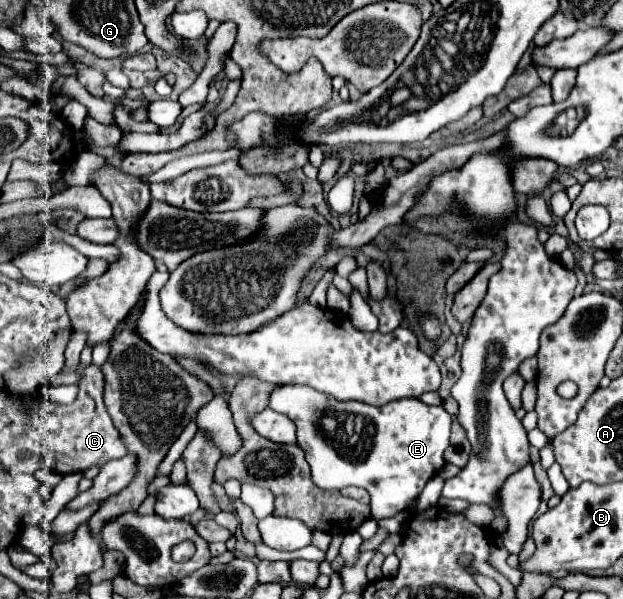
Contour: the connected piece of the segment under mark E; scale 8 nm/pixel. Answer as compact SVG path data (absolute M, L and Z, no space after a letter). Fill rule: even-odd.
M277 386L269 398L269 408L289 416L297 426L297 446L305 452L315 486L323 490L341 490L343 486L365 488L373 498L371 518L375 520L395 516L405 510L405 506L423 492L427 480L433 478L445 464L443 452L449 446L449 428L453 418L449 418L443 406L427 406L417 398L369 406L355 400L337 402L333 396L321 394L309 386ZM325 410L333 410L337 414L357 414L375 422L374 445L363 462L349 462L341 458L333 446L329 446L325 434L321 434L321 426L317 426Z

